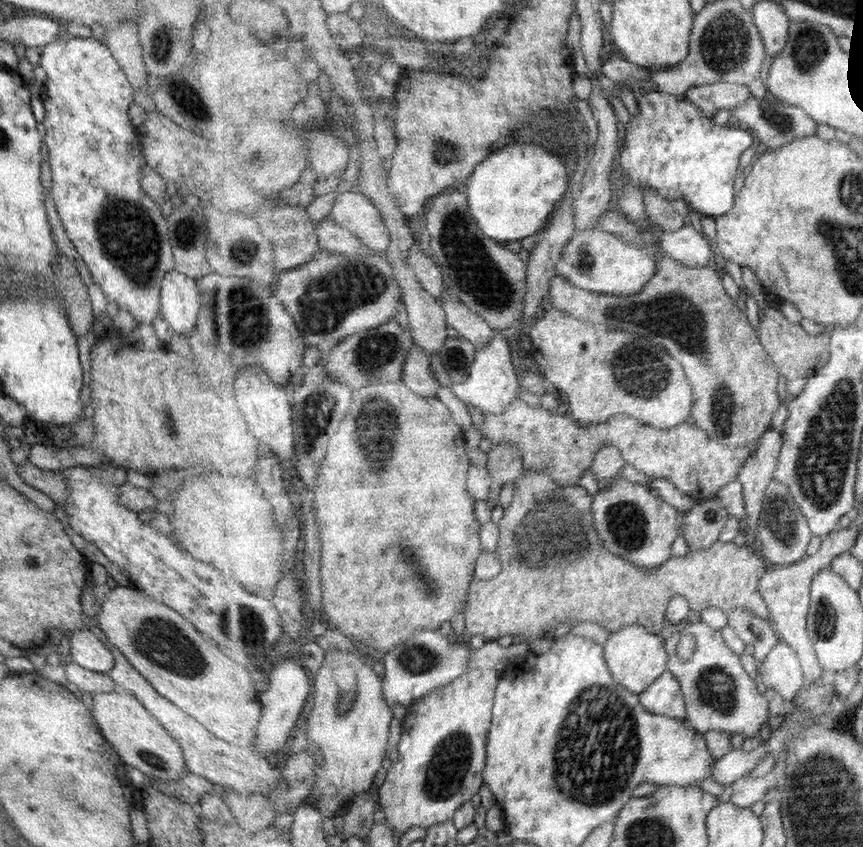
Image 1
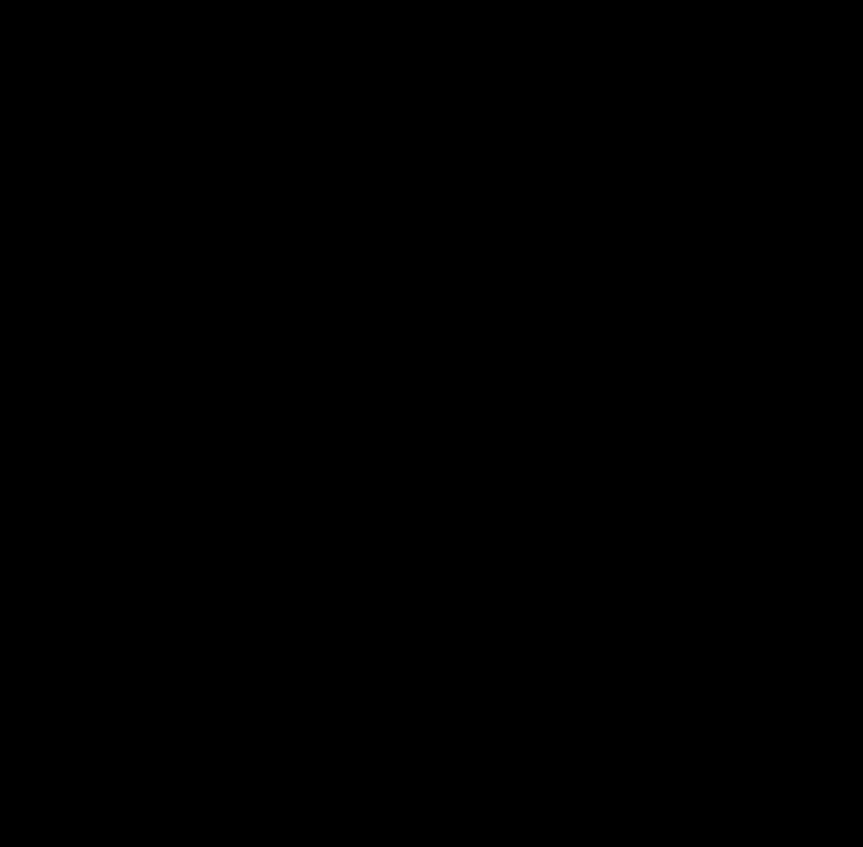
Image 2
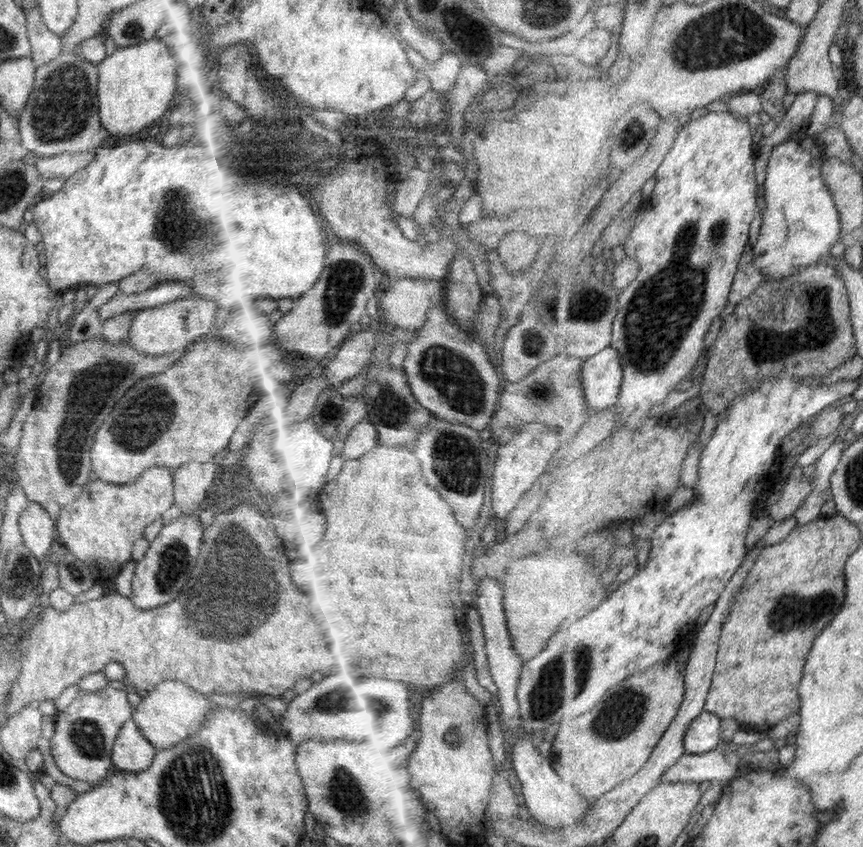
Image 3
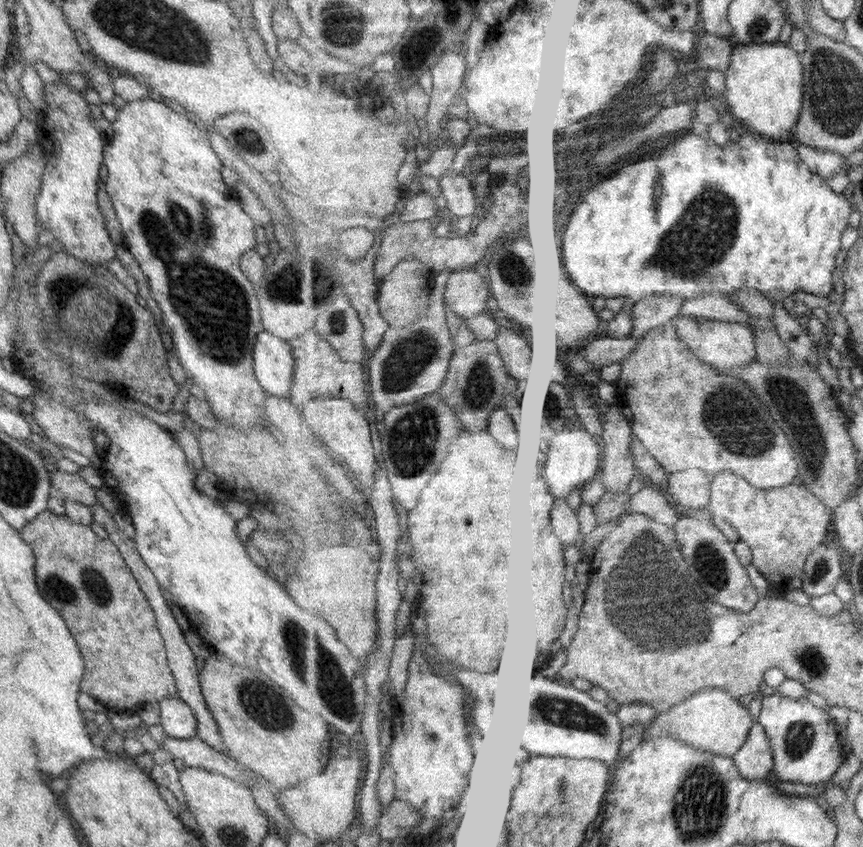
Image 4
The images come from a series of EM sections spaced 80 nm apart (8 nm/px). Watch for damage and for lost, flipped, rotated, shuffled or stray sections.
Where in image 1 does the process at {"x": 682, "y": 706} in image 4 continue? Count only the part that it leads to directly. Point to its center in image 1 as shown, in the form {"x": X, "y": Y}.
{"x": 638, "y": 658}

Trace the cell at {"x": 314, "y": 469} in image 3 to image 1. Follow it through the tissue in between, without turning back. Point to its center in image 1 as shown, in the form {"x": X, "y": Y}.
{"x": 493, "y": 386}

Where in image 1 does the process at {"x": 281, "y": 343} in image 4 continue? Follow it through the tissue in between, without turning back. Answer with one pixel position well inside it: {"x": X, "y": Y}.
{"x": 180, "y": 300}

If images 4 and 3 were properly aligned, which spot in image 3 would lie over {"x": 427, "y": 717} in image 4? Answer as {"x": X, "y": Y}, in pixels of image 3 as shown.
{"x": 449, "y": 720}

